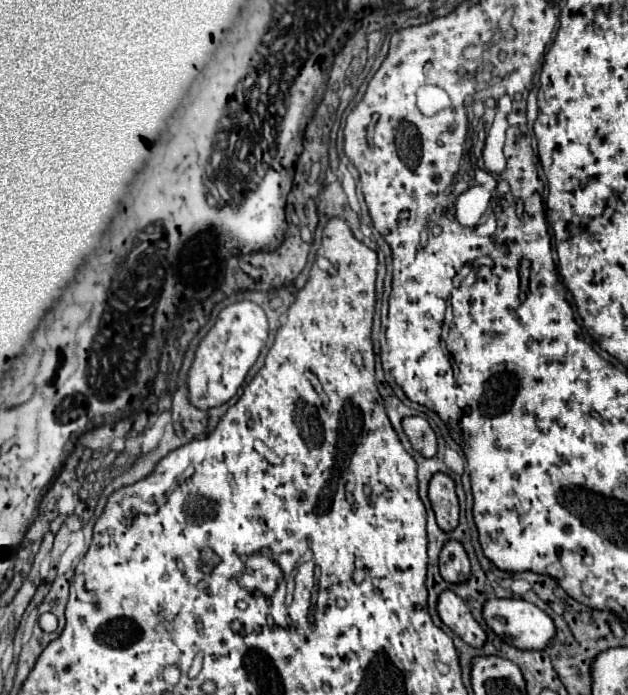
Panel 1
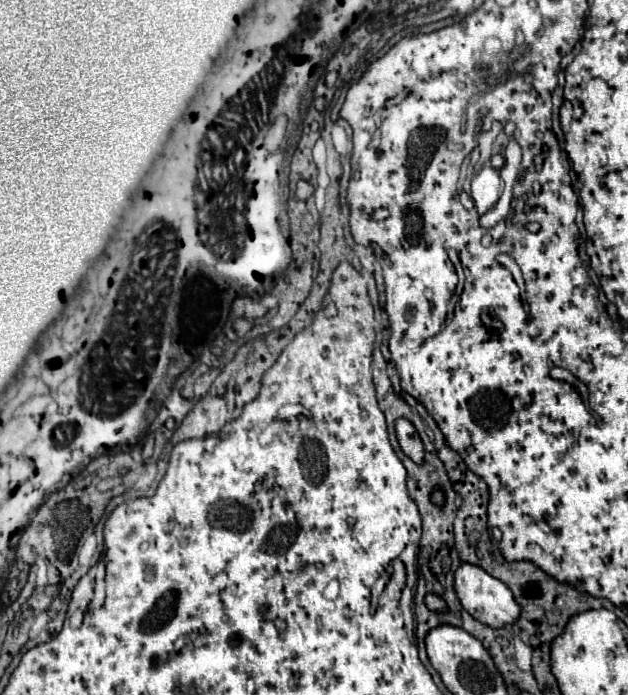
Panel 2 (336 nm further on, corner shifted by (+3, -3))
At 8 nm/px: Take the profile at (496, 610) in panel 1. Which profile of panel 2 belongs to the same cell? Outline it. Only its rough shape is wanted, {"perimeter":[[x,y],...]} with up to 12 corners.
{"perimeter":[[462,563],[454,589],[488,627],[518,619],[510,589],[482,567]]}

